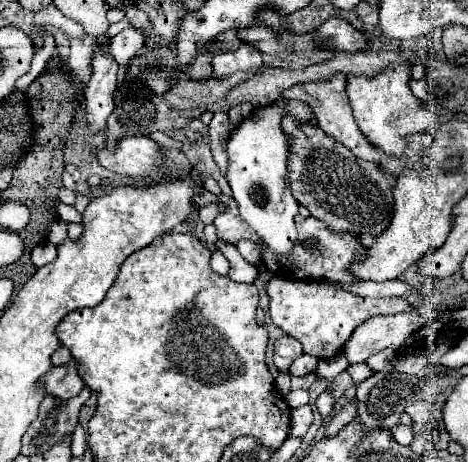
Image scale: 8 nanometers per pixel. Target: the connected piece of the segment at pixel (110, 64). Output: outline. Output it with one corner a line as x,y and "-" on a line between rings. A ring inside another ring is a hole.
108,40
104,46
96,46
94,50
94,74
90,84
84,90
86,112
92,126
92,132
104,130
106,120
114,110
114,86
116,86
116,70
118,66
108,56

